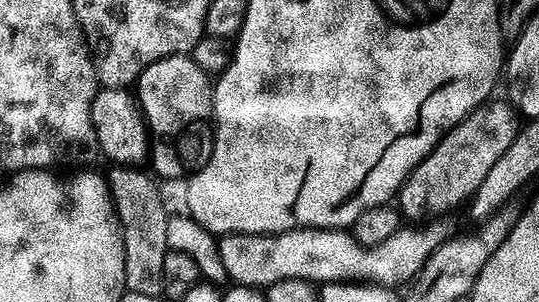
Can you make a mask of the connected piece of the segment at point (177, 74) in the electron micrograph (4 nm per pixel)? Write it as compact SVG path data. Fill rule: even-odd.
M177 53L152 63L138 76L136 100L142 106L151 134L170 137L181 134L185 125L202 121L214 112L214 87L211 74L196 67L193 56Z

